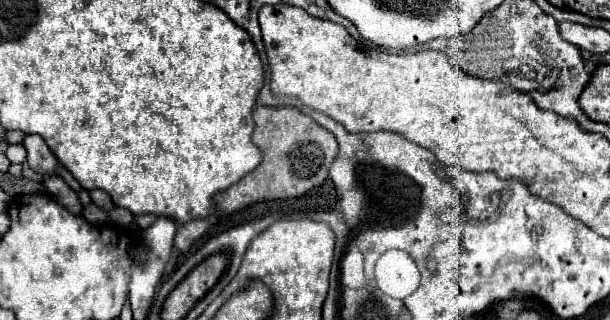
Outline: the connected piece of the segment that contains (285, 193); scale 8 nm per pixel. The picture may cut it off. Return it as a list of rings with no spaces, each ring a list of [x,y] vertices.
[[[255,107],[253,121],[255,121],[253,143],[263,153],[261,165],[249,175],[245,175],[239,183],[231,185],[227,191],[213,197],[215,201],[213,215],[179,225],[177,235],[175,235],[177,251],[189,251],[189,247],[195,243],[195,237],[201,237],[211,225],[215,225],[227,213],[239,211],[259,201],[301,197],[305,191],[321,185],[327,179],[327,169],[337,157],[337,139],[333,137],[333,133],[329,133],[327,129],[311,121],[299,109],[291,109],[291,107],[281,107],[281,109]]]

